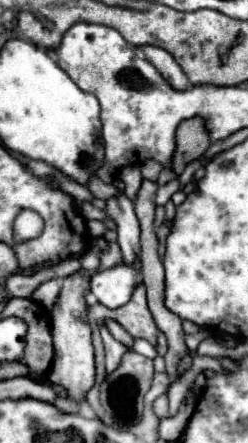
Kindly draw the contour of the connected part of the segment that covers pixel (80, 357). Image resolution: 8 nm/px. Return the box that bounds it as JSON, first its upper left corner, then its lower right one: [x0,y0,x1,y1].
[48,269,94,403]

